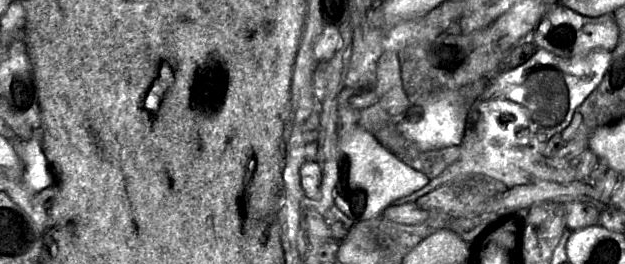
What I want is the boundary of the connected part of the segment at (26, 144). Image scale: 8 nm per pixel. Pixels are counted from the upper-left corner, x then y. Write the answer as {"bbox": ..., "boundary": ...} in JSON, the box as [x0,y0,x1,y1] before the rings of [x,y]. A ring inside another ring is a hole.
{"bbox":[17,128,53,194],"boundary":[[[41,128],[34,130],[34,136],[29,141],[17,139],[17,154],[25,164],[23,181],[28,191],[35,194],[53,185],[53,178],[41,147]]]}

